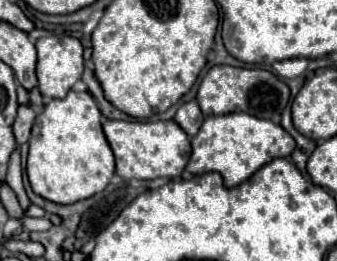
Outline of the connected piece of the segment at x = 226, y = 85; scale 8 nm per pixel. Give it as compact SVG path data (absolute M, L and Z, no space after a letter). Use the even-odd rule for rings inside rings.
M212 66L198 86L196 100L204 116L246 112L256 118L266 118L280 124L280 114L290 98L288 86L268 70L258 68L234 68L234 66Z

